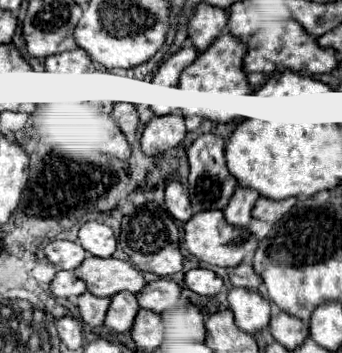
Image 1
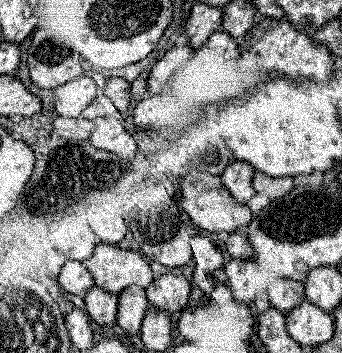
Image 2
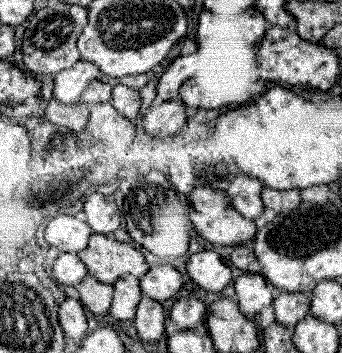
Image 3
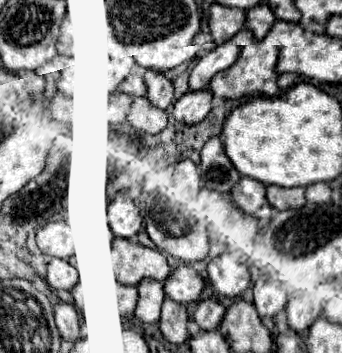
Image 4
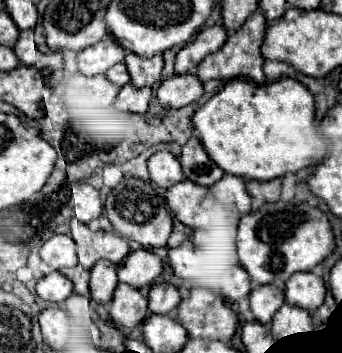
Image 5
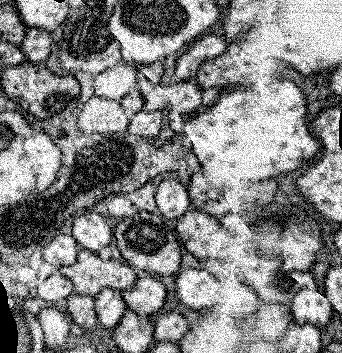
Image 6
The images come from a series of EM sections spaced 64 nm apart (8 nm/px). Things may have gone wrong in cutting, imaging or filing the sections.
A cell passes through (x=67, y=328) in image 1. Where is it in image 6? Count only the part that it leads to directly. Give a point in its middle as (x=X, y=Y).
(x=56, y=326)

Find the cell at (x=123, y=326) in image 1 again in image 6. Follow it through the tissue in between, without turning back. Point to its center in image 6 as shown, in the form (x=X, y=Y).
(x=110, y=307)

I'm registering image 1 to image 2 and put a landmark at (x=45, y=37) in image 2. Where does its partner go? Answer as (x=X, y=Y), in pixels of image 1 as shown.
(x=45, y=4)

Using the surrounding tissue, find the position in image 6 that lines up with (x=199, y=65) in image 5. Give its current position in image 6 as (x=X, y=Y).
(x=194, y=77)

